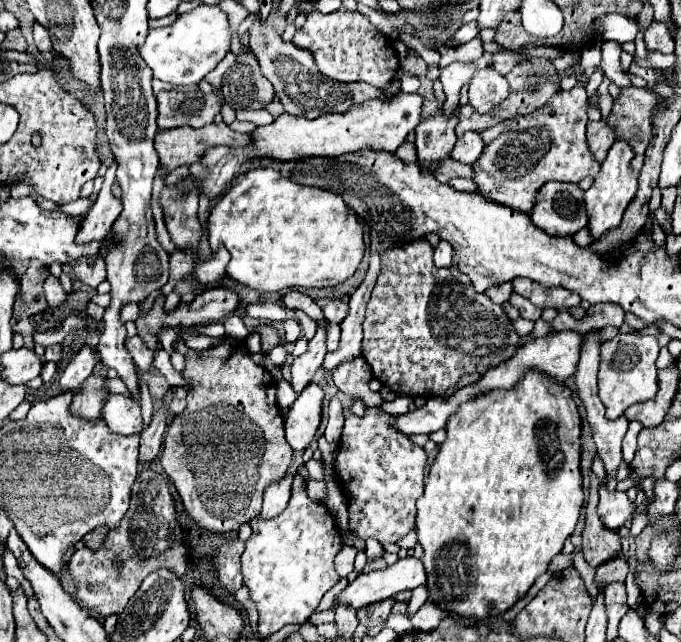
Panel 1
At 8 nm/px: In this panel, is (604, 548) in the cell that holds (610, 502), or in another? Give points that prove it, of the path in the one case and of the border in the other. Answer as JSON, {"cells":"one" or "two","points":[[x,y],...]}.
{"cells":"two","points":[[602,483],[599,488],[599,505],[597,508],[598,515],[600,515],[600,519],[604,522],[604,525],[608,526],[608,529],[618,530]]}

